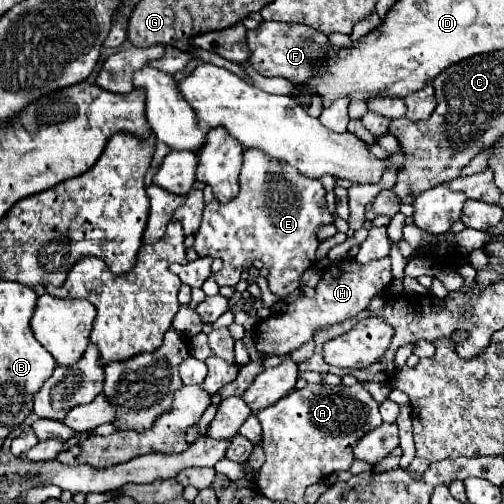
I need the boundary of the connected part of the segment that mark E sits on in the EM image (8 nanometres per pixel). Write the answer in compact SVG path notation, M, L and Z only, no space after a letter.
M254 149L244 151L244 163L242 163L242 171L240 171L240 193L228 203L210 201L204 207L202 225L194 235L196 237L194 249L198 255L220 257L224 261L222 271L216 275L216 283L220 287L236 285L240 281L242 271L250 263L262 261L262 265L270 271L270 275L268 275L270 291L278 297L284 297L284 295L292 293L294 289L298 289L300 275L308 267L312 267L312 263L316 259L316 247L318 247L316 231L324 225L330 225L332 215L320 207L326 191L318 179L308 179L296 171L274 171L272 173L270 165L272 165L272 159L268 159L268 155L264 155L262 151L254 151Z

